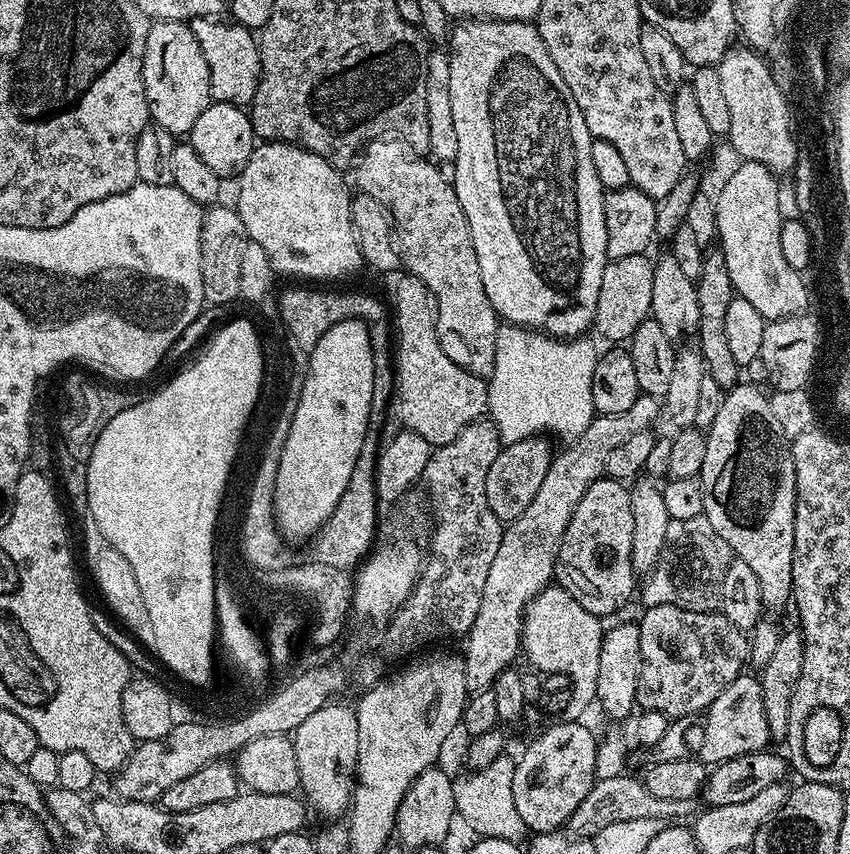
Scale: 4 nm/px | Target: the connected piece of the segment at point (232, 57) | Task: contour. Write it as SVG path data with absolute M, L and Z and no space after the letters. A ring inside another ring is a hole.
M198 18L190 24L202 54L206 54L206 66L210 66L210 94L218 104L251 105L260 81L260 46L257 37L240 24L224 18Z

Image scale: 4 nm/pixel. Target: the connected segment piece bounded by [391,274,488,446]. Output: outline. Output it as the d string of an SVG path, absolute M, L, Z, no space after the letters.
M403 275L395 277L395 279L397 278L396 285L392 288L394 413L407 431L422 434L422 438L426 438L426 442L430 442L433 446L439 446L458 438L458 434L466 426L470 426L470 422L481 419L487 413L488 385L481 377L462 370L462 366L454 366L454 362L450 362L450 358L446 358L446 350L442 350L440 337L436 335L436 301L432 298L432 291L417 276Z

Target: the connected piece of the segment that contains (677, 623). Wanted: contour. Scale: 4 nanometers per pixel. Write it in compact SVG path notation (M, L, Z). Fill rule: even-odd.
M654 605L643 609L644 617L638 620L640 625L640 673L638 674L638 694L636 695L637 705L645 712L657 712L669 718L692 718L692 715L703 713L745 671L746 657L748 656L749 637L738 626L734 626L719 611L713 612L691 612L674 605Z

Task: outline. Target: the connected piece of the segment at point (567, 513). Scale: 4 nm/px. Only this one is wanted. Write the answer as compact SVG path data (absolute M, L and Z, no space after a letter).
M642 394L634 406L622 410L622 414L593 415L590 426L586 426L580 436L549 460L546 478L542 478L542 486L538 486L538 494L534 494L530 506L526 506L518 518L507 521L502 542L498 542L498 551L494 553L490 574L486 574L486 586L482 586L482 602L478 605L474 626L470 626L463 641L462 655L469 693L489 691L498 674L517 663L516 656L518 660L522 652L520 634L524 629L524 611L543 588L553 583L560 543L578 502L582 502L582 494L605 475L606 458L610 458L618 445L626 442L630 434L649 431L653 427L651 424L661 416L661 401L655 396Z

